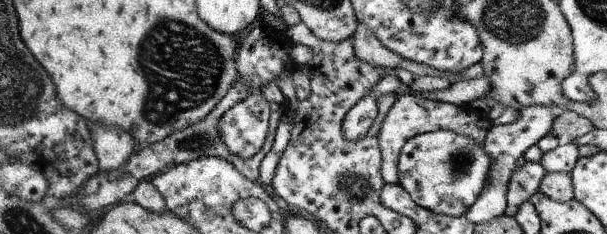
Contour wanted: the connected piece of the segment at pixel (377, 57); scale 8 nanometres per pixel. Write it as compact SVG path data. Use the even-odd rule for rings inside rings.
M357 23L352 39L355 41L356 55L373 67L405 69L412 73L413 77L438 75L437 69L405 59L404 56L385 47L381 40L377 39L376 32L371 27L365 27L363 23Z

